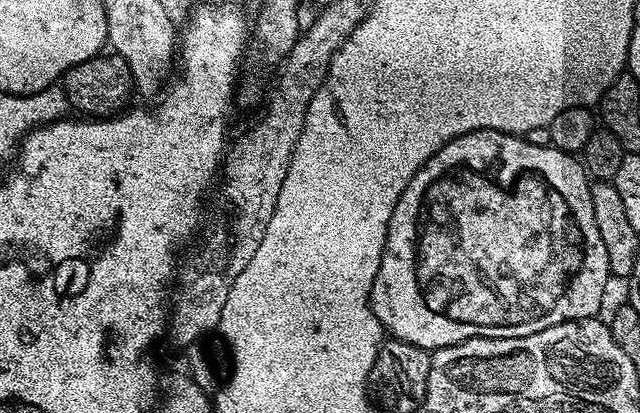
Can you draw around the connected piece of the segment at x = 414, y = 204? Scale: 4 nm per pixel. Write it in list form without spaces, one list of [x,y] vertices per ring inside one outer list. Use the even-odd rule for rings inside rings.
[[[472,131],[443,145],[443,149],[432,155],[417,170],[415,177],[411,177],[407,189],[403,189],[395,205],[395,213],[391,213],[383,257],[371,296],[373,312],[382,328],[394,339],[402,339],[426,349],[436,349],[468,339],[527,337],[531,333],[551,329],[551,325],[596,316],[605,299],[605,286],[611,283],[611,276],[607,265],[607,249],[603,249],[603,237],[599,237],[599,229],[595,229],[595,213],[589,192],[591,180],[584,166],[573,159],[576,158],[570,152],[561,151],[558,147],[531,145],[520,135],[508,135],[502,131]]]

